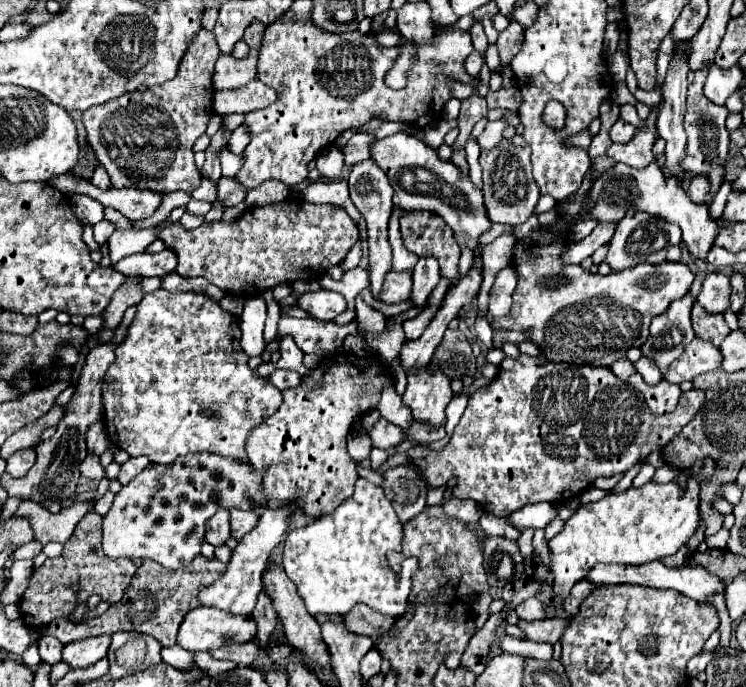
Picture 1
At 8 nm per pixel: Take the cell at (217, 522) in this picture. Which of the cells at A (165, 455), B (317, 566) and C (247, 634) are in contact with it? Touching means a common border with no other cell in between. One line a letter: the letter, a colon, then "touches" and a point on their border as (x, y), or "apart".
A: apart
B: apart
C: apart

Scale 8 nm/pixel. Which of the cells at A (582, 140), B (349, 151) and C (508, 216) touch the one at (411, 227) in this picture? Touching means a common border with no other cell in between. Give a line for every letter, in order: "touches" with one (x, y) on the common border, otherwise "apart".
A: apart
B: apart
C: apart

